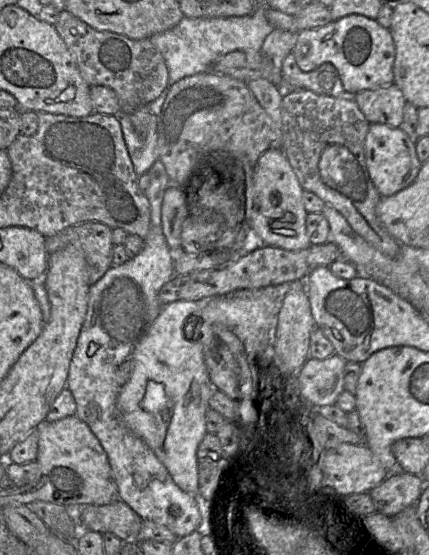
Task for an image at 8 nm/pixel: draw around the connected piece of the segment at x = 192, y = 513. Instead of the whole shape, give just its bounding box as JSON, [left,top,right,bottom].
[66,160,201,538]

